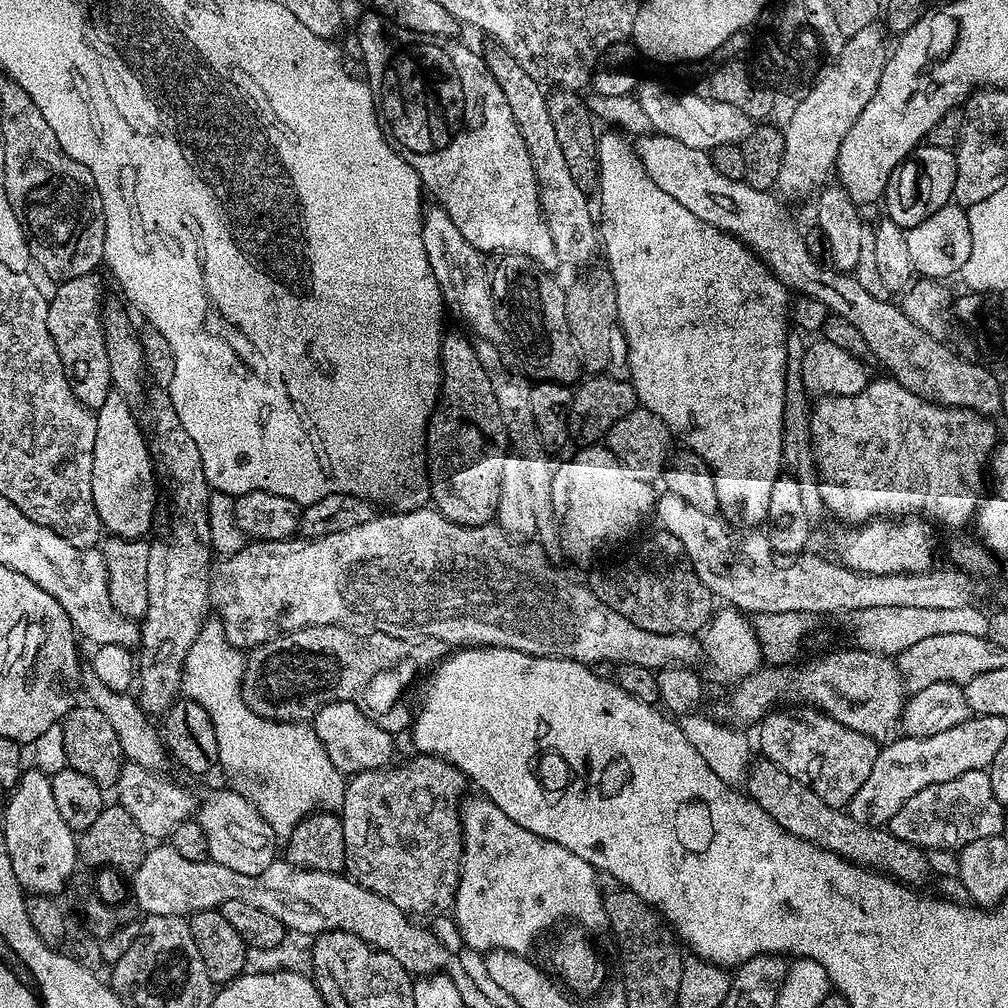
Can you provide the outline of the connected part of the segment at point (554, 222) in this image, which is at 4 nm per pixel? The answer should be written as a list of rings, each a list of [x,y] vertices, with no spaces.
[[[488,42],[482,48],[482,55],[494,82],[498,82],[502,90],[502,98],[506,98],[506,106],[510,106],[510,114],[514,114],[514,122],[518,122],[518,134],[522,134],[526,150],[530,150],[540,209],[546,226],[550,226],[550,238],[554,238],[557,257],[563,263],[565,260],[568,264],[587,265],[587,260],[598,252],[598,224],[594,219],[593,205],[592,208],[588,205],[589,193],[580,189],[578,182],[574,182],[574,177],[566,167],[562,146],[558,146],[558,138],[554,138],[554,122],[550,122],[545,89],[541,81],[530,78],[530,74],[526,74],[526,70],[522,70],[522,66],[518,66],[516,59],[500,44]]]

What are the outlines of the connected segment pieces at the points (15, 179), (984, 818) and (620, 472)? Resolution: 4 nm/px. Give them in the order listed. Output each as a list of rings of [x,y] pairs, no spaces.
[[[70,158],[64,160],[64,164],[48,164],[48,172],[44,172],[44,180],[40,180],[40,172],[36,172],[32,164],[8,160],[8,185],[5,188],[6,197],[12,203],[29,244],[32,264],[40,267],[52,282],[90,276],[97,271],[96,267],[101,267],[104,258],[104,207],[96,189],[94,174],[90,174],[82,162]]]
[[[979,768],[978,770],[970,770],[966,774],[958,774],[958,778],[950,778],[950,782],[938,782],[934,786],[926,786],[926,790],[918,790],[918,794],[914,794],[914,798],[910,798],[902,806],[902,810],[898,810],[898,814],[894,814],[894,818],[889,820],[886,827],[892,833],[894,838],[901,839],[902,842],[913,844],[923,850],[933,848],[945,848],[951,850],[959,850],[966,847],[970,842],[978,842],[978,838],[990,838],[991,836],[1001,835],[1005,830],[1004,828],[1004,812],[1006,812],[1005,805],[998,802],[998,798],[994,798],[994,790],[990,786],[990,778],[988,777],[985,769]]]
[[[607,447],[581,448],[577,456],[556,464],[552,501],[560,521],[563,555],[576,564],[591,565],[599,548],[626,539],[647,516],[653,515],[658,492],[649,481],[635,476]]]

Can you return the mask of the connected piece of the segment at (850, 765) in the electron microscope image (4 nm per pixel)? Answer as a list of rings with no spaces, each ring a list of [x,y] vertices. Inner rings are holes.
[[[792,707],[796,708],[773,710],[760,721],[758,731],[763,759],[786,770],[790,778],[798,778],[802,786],[810,786],[822,802],[843,809],[854,794],[858,794],[862,782],[870,778],[870,770],[874,770],[877,741],[866,734],[858,734],[858,730],[850,730],[850,726],[842,726],[842,722],[834,722],[834,718],[819,708]]]

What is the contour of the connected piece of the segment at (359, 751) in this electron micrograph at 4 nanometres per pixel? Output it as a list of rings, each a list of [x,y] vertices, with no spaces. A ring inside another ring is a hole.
[[[333,700],[316,712],[312,725],[331,762],[345,776],[353,776],[367,769],[387,767],[393,761],[393,733],[382,730],[353,703]]]

